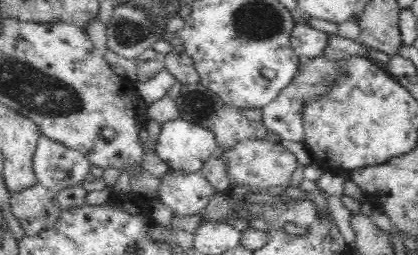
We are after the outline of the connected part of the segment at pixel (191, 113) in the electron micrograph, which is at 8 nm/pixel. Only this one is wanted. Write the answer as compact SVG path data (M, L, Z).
M201 83L199 85L183 85L181 95L177 97L177 105L181 111L181 119L193 121L197 125L205 125L207 129L211 129L215 133L219 149L229 149L245 139L263 139L267 133L267 127L263 121L253 121L251 117L245 117L235 107L223 103L217 93L213 93L209 87L201 85Z

